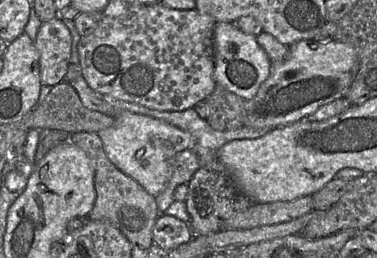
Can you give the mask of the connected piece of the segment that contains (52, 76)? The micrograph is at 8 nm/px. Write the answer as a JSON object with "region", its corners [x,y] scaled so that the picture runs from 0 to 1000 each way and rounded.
{"region":[[[151,66],[109,93],[93,182],[103,205],[109,326],[146,333],[172,314],[191,190],[180,105]]]}

